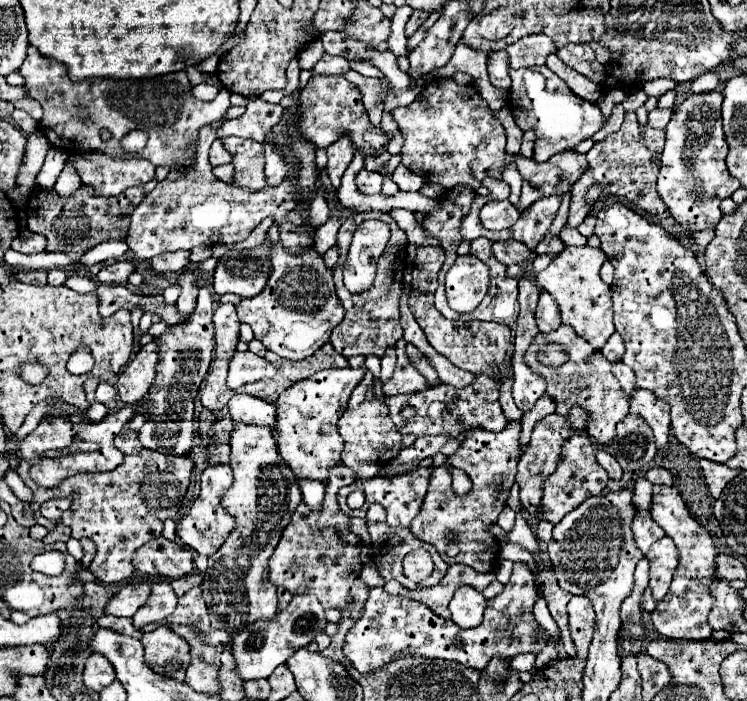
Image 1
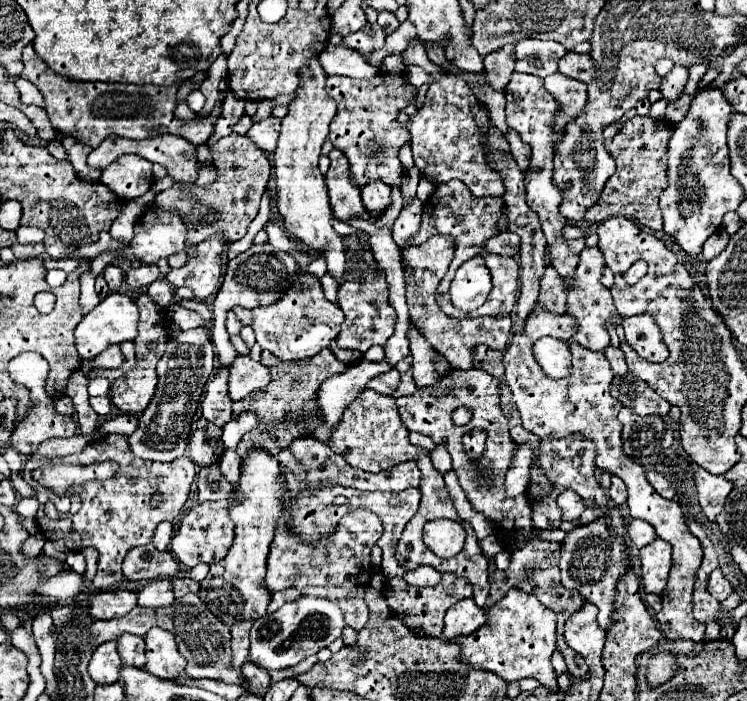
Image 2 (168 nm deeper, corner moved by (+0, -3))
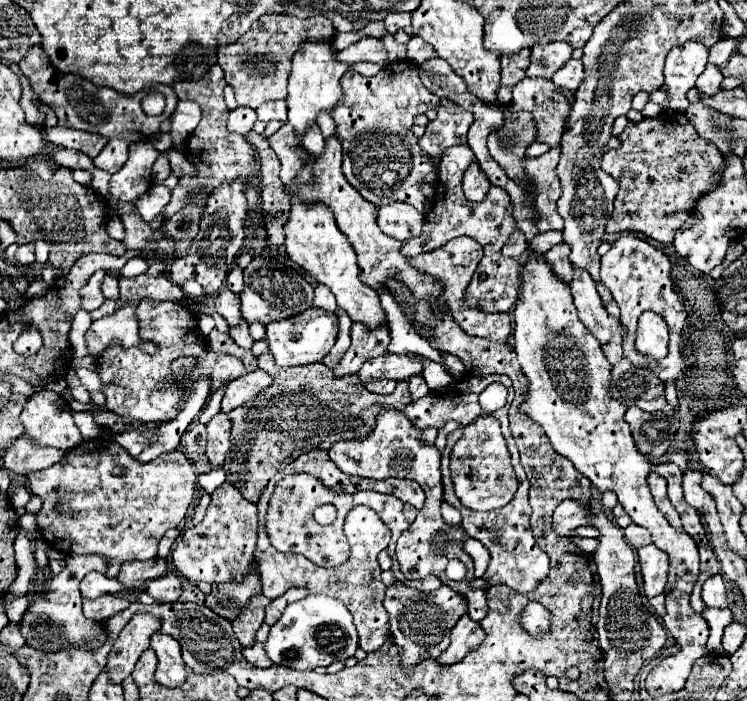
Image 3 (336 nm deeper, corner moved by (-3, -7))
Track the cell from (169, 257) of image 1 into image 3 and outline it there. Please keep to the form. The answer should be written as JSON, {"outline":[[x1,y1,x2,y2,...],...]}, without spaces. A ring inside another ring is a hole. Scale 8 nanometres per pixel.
{"outline":[[147,253,149,269,137,277,121,277,119,279,119,289,121,295,119,299,123,303,137,303,143,297,153,299,155,303,159,301,181,301,183,299,183,289,175,283,171,283,165,275,165,261,153,253]]}

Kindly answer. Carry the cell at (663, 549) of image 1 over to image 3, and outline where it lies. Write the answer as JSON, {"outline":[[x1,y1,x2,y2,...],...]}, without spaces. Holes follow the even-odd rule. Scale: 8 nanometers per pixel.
{"outline":[[653,543,637,549,641,575,643,575,643,591,647,597,655,597,663,593,667,583,667,569,669,559,665,551,659,551]]}

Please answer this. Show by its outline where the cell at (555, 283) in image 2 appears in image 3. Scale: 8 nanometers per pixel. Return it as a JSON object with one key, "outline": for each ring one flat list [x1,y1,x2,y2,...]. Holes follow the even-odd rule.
{"outline":[[559,243,553,249,549,249,545,253,545,261,549,263,551,271,563,281,563,283,571,283,573,279,573,265,569,261,569,245,567,243]]}

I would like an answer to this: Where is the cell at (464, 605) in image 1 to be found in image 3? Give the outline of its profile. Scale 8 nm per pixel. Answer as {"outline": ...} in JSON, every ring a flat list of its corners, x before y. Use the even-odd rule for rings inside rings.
{"outline":[[467,613,455,623,453,631,451,631,451,643,449,647,437,657,439,663,443,665,451,665,457,663,459,659,463,659,469,651,477,649,485,639,485,631,483,627,473,621]]}

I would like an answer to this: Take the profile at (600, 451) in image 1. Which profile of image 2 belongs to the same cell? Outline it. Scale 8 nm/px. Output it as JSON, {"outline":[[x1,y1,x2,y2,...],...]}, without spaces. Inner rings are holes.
{"outline":[[612,479,612,487,608,489,608,497,616,507,622,507,626,503,626,487,622,479]]}

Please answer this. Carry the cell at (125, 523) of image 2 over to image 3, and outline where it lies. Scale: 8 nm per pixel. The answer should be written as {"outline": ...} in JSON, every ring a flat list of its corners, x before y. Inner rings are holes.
{"outline":[[83,441,79,447,71,449,63,461,51,465,49,469,35,471,27,477,31,493,43,499,43,507,37,511,37,527,51,549,77,555,103,555,109,559,107,577,117,577,121,565,127,559,153,559,157,557,157,545,167,529,177,527,195,495,197,473,193,471,189,459,181,451,173,451,157,457,149,463,135,461,119,443,115,441],[113,469,125,469,123,475,113,475]]}

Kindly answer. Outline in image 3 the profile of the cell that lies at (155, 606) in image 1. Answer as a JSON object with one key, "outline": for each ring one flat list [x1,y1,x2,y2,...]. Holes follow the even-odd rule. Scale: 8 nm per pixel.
{"outline":[[167,573,159,579,149,581,147,583,147,593,161,603,173,603,181,595,181,581,175,573]]}

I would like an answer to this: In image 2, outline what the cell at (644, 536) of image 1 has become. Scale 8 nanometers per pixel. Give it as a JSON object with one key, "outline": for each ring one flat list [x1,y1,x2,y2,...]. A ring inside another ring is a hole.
{"outline":[[630,519,626,525,626,535,634,543,634,547,638,547,638,549,642,549,644,545,648,545,656,539,654,527,642,519]]}

